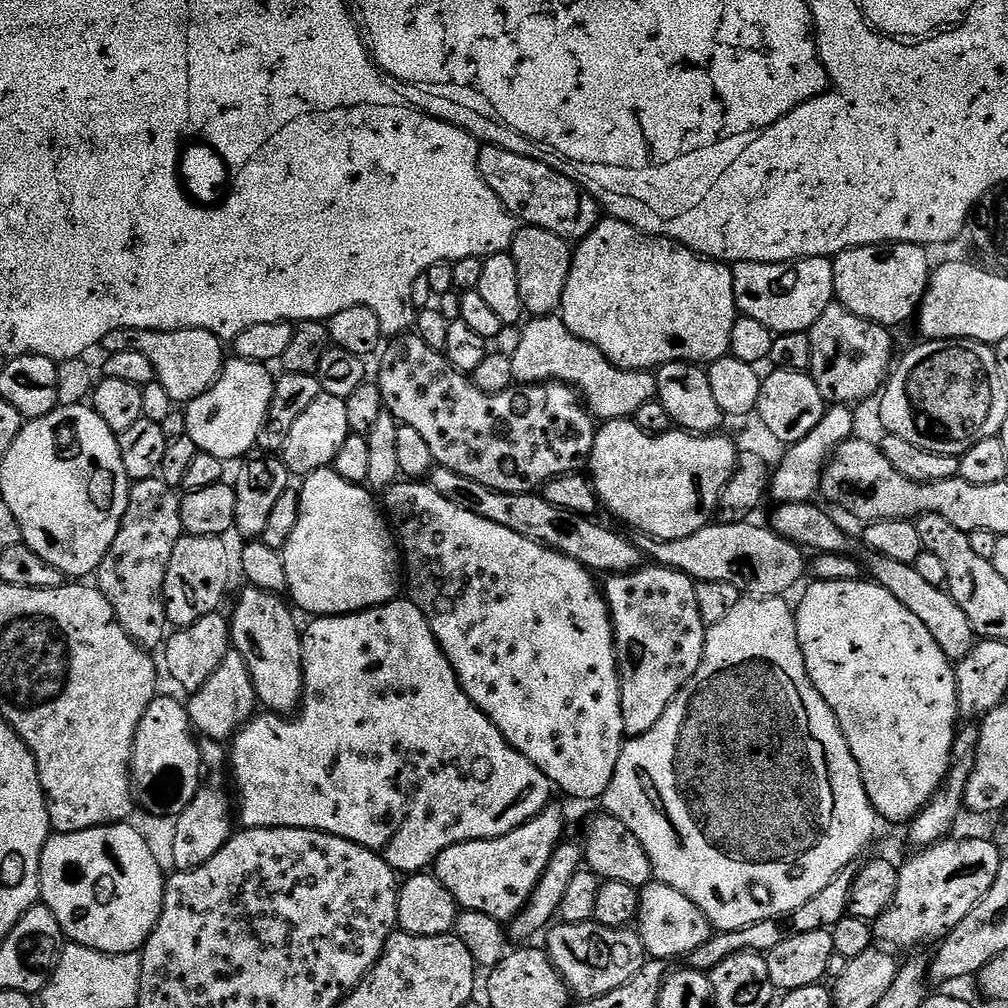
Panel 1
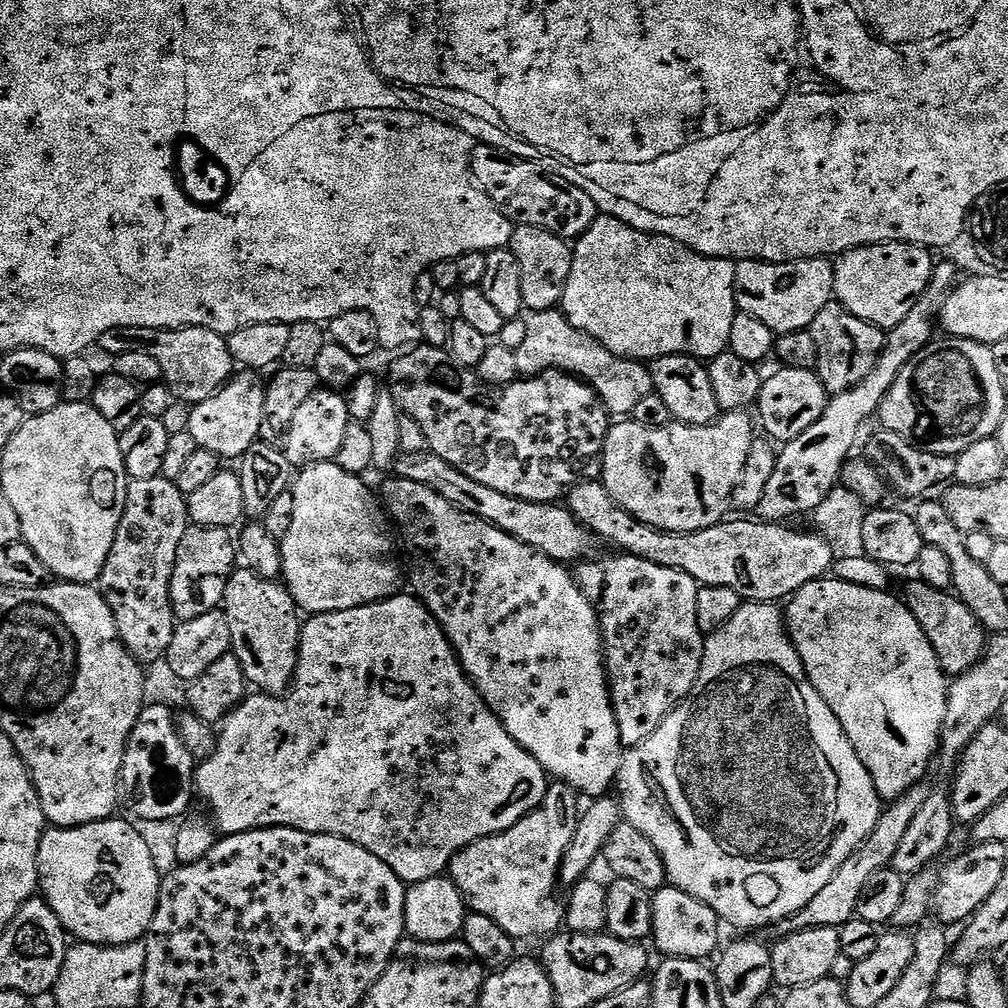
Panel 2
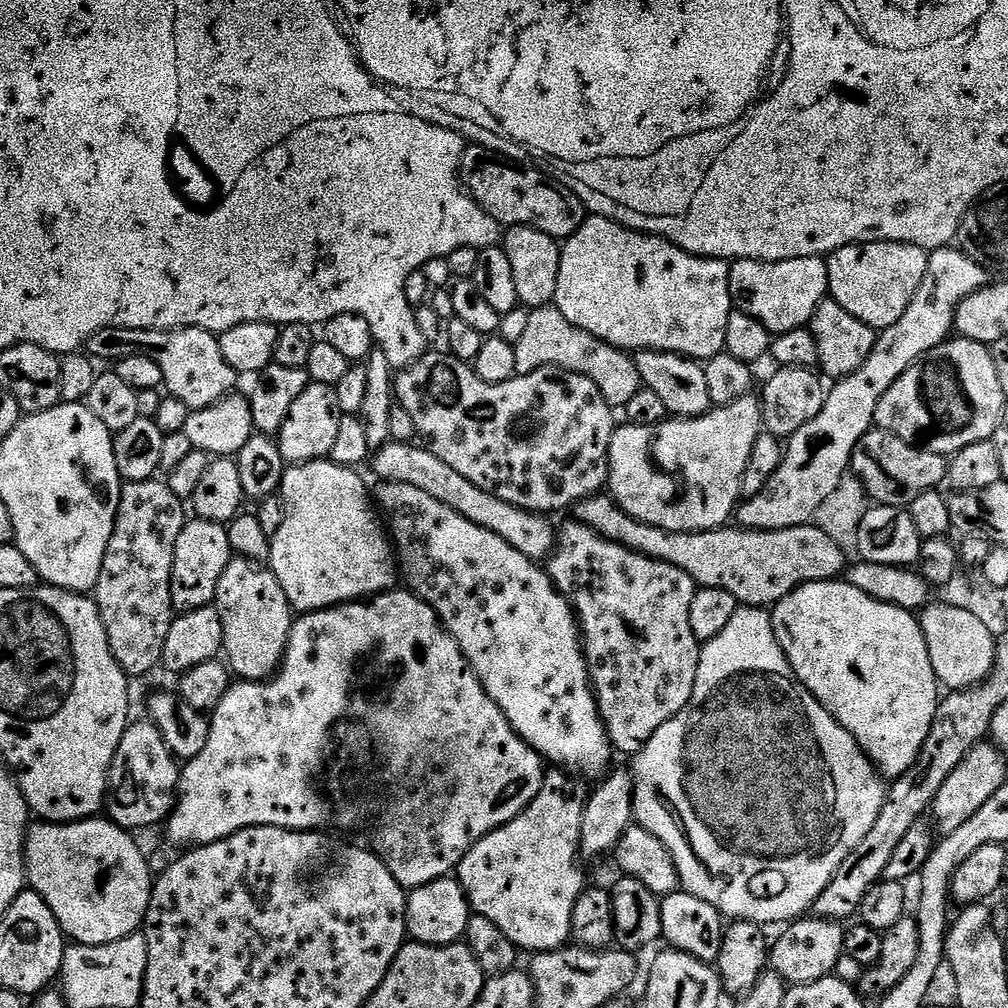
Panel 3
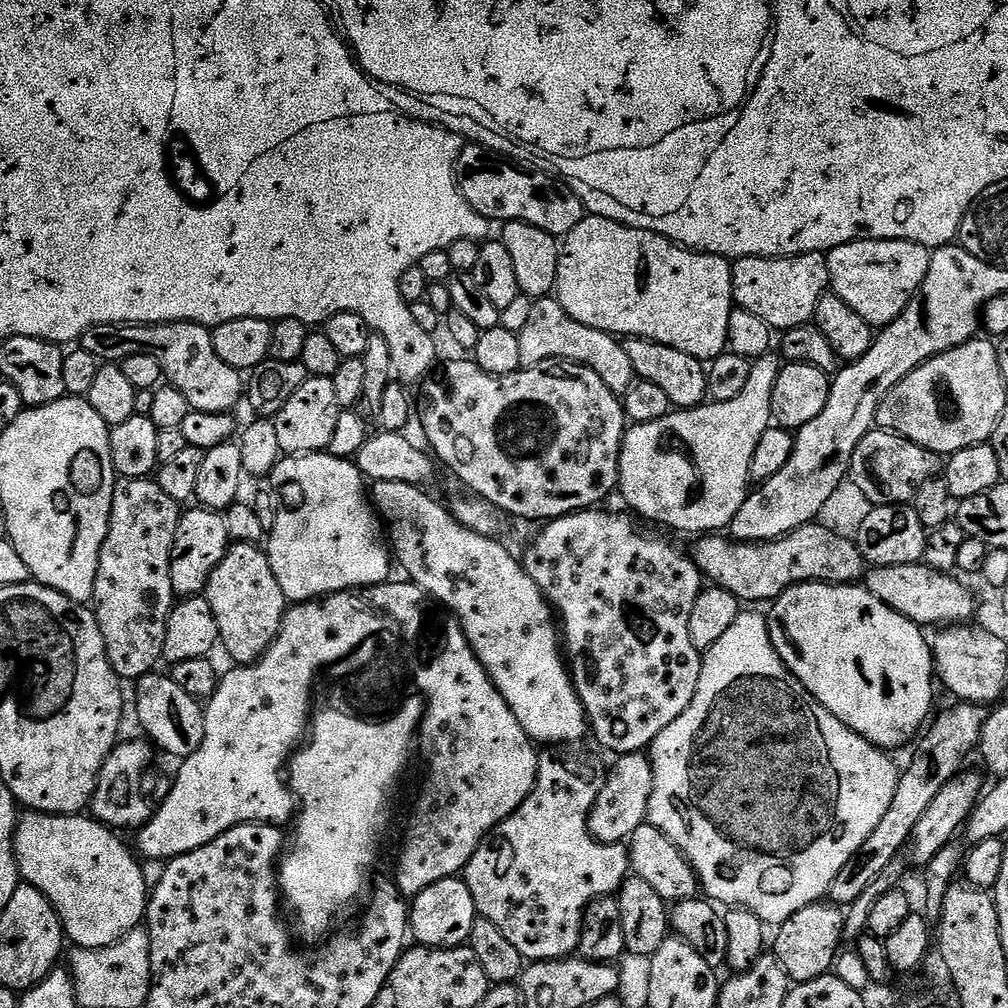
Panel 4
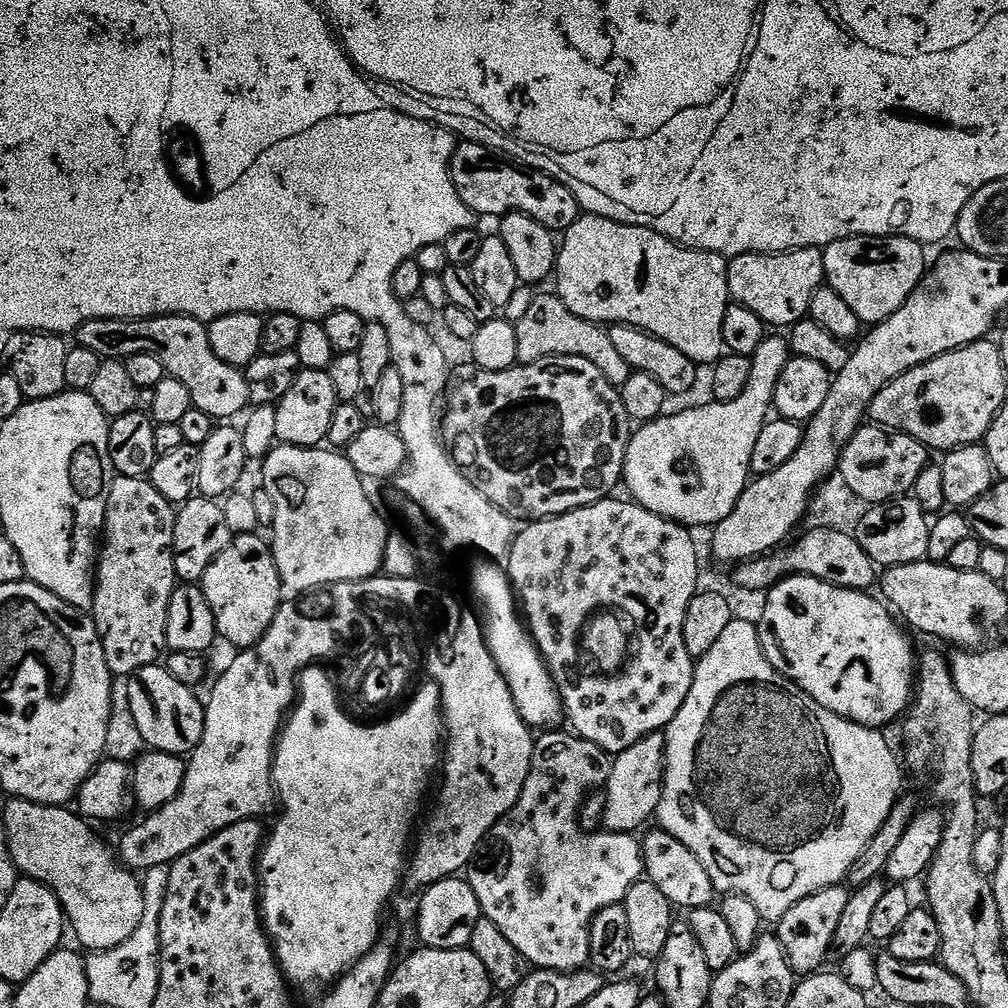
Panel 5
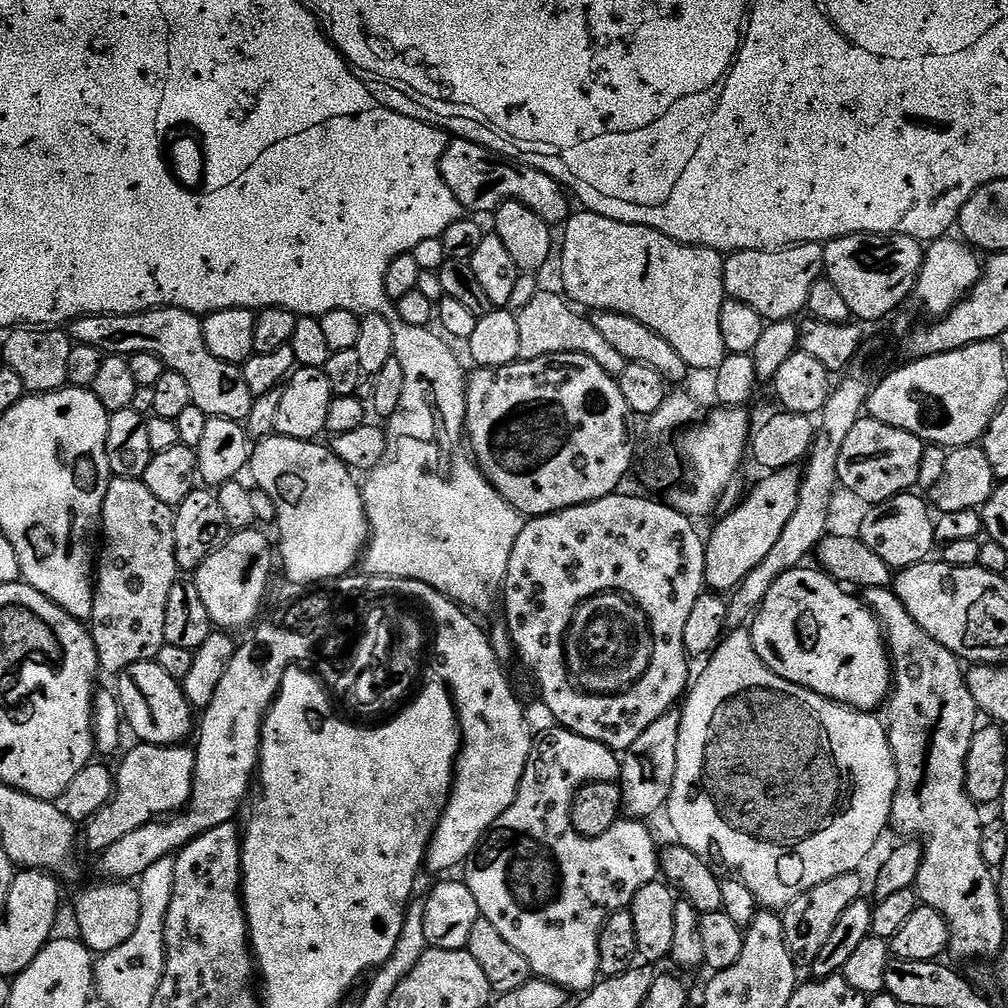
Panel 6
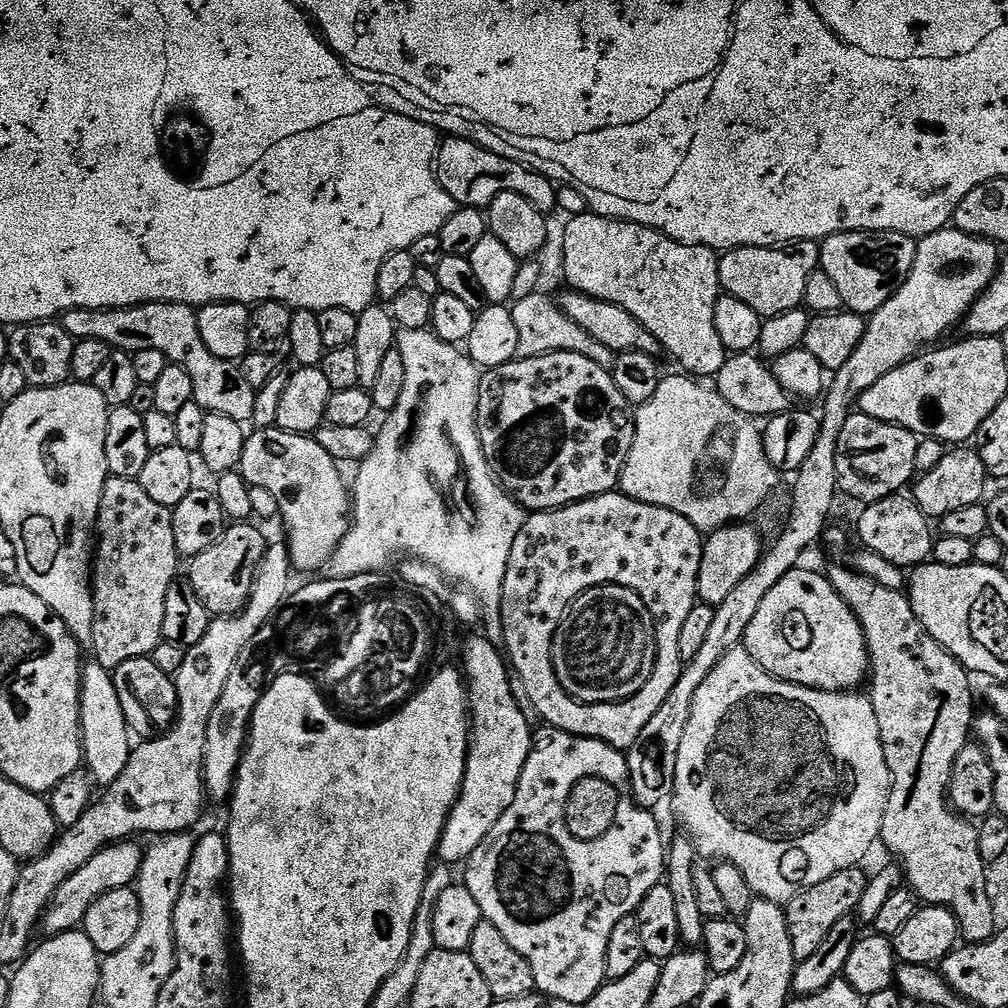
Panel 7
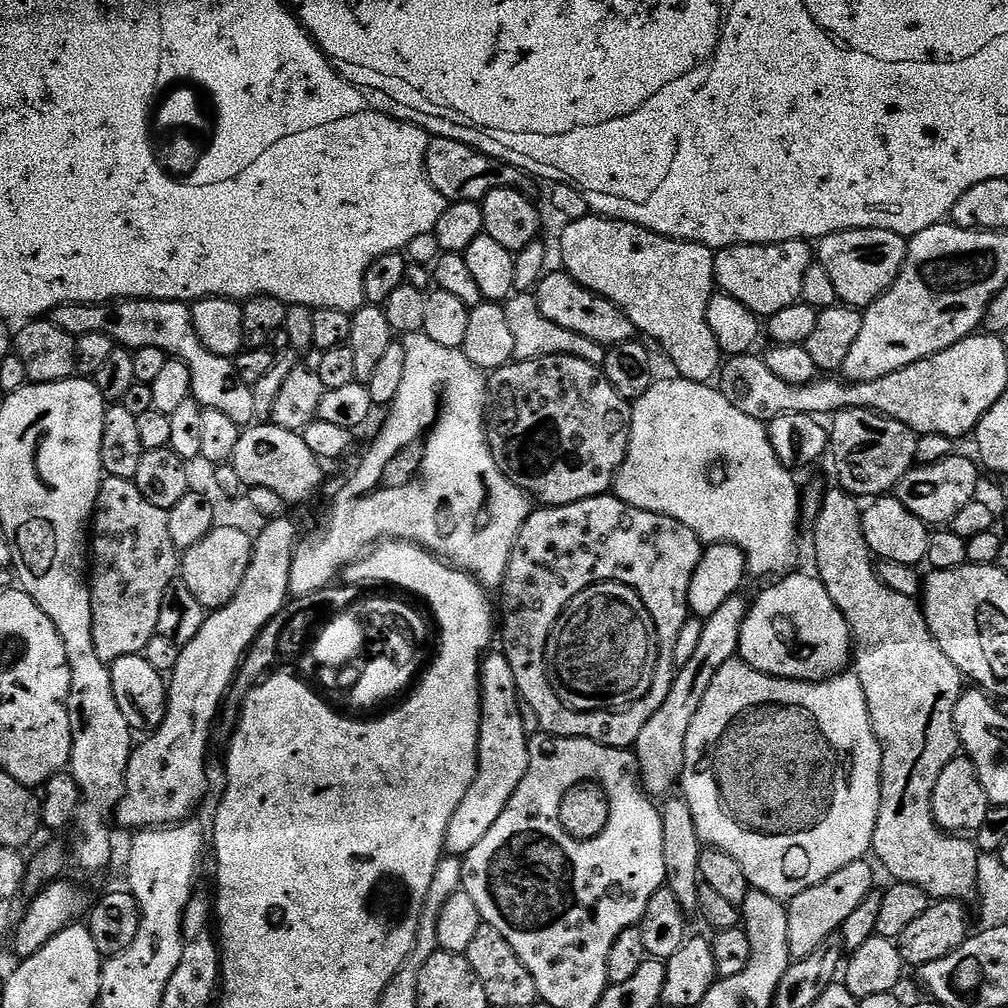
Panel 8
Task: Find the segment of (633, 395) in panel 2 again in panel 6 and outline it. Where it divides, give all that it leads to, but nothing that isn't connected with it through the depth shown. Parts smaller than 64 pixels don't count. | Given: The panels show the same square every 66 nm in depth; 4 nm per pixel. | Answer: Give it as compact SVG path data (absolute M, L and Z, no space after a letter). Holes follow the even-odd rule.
M537 291L536 296L530 298L530 303L518 313L516 321L518 322L520 359L533 360L559 352L586 354L586 358L594 358L594 362L598 362L598 366L602 366L602 370L606 370L610 375L618 378L626 363L622 354L618 354L618 350L614 350L614 346L610 346L610 342L606 342L606 338L602 338L602 334L598 334L598 330L587 315L581 314L575 307L569 306L565 297L559 291L556 292Z

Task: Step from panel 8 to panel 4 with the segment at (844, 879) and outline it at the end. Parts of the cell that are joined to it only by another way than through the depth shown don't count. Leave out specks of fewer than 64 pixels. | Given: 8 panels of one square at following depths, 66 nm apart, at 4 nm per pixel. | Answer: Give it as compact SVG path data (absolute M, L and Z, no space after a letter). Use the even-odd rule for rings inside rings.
M831 902L811 904L798 910L798 914L794 914L785 924L775 929L774 955L778 958L782 970L786 970L788 979L793 985L805 984L833 971L842 948L840 944L842 945L844 940L844 913L843 907Z

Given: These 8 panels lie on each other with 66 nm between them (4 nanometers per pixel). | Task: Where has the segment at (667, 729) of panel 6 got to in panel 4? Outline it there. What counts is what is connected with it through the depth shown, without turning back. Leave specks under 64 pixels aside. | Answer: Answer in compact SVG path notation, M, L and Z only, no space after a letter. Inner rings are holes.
M626 752L619 757L620 760L605 775L604 785L594 802L594 806L588 811L588 832L598 842L603 844L624 844L642 826L648 819L648 806L650 798L648 795L654 788L654 772L652 770L652 761L644 752Z

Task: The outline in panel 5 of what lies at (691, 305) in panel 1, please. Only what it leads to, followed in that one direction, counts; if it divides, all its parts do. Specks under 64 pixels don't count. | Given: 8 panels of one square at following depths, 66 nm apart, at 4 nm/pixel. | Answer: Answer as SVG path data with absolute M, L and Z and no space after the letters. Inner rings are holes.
M582 214L562 234L556 253L555 295L578 318L592 324L611 326L626 324L640 328L654 338L674 346L674 350L686 354L697 366L715 365L725 355L722 338L722 318L730 303L728 294L728 260L713 252L700 252L697 248L685 248L675 240L666 238L649 228L614 222L591 214Z

